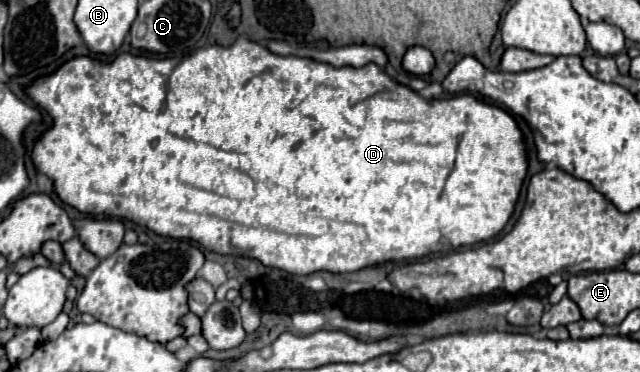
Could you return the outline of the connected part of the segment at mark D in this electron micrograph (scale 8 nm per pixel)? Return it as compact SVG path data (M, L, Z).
M240 36L232 46L208 46L208 48L198 48L194 54L186 56L170 74L170 58L150 58L150 56L136 56L136 54L128 54L128 52L122 52L118 54L116 58L112 58L110 62L102 62L98 58L92 58L92 56L74 56L72 60L64 62L56 72L52 74L46 74L46 76L38 76L32 84L24 86L24 92L28 98L32 98L50 118L52 118L52 124L36 138L34 142L34 148L32 148L32 162L36 166L38 172L46 174L52 182L54 182L54 192L58 194L58 198L70 206L74 206L76 210L84 212L84 214L96 214L96 216L110 216L110 218L124 218L124 220L130 220L138 226L144 226L160 236L172 236L172 238L178 238L178 240L194 240L198 242L200 246L204 246L206 250L210 252L218 252L218 254L226 254L226 256L244 256L244 258L254 258L254 260L260 260L264 266L272 266L272 268L278 268L278 270L286 270L290 274L314 274L314 272L320 272L320 270L326 270L326 272L332 272L332 274L344 274L344 272L356 272L356 270L362 270L366 266L380 266L380 264L386 264L386 262L402 262L402 260L418 260L418 258L424 258L428 254L436 254L436 252L450 252L450 250L458 250L462 246L472 246L472 244L478 244L478 242L486 242L494 236L498 236L504 226L508 224L510 216L514 214L514 208L516 208L516 202L518 202L518 196L520 196L520 190L522 190L522 184L524 184L524 178L526 178L526 170L528 170L528 154L526 154L526 138L516 122L516 118L502 110L500 106L494 106L494 104L486 104L478 98L474 98L472 94L456 94L454 98L440 98L440 100L426 100L426 98L420 98L412 88L404 86L404 84L398 84L392 76L388 76L378 64L370 62L362 68L354 68L354 66L342 66L342 68L336 68L332 64L326 64L326 62L318 62L318 60L312 60L312 58L300 58L300 56L280 56L280 54L274 54L268 50L268 46L264 44L258 44L254 40L248 40L246 36Z

